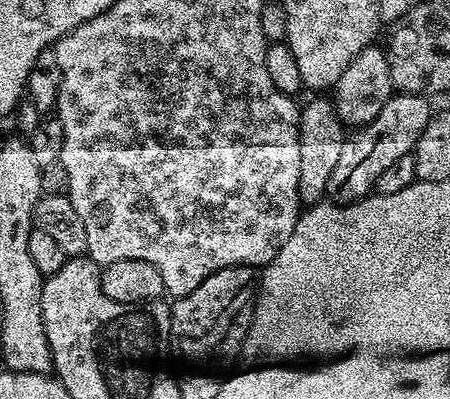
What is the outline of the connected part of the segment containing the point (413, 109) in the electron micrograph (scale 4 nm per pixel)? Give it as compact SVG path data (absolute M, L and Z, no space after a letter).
M395 93L379 109L379 117L375 121L358 127L346 138L345 144L327 181L326 196L334 203L354 203L356 199L364 199L373 191L375 181L399 157L410 154L417 146L423 129L427 129L427 121L431 117L430 100L424 95L406 95Z

